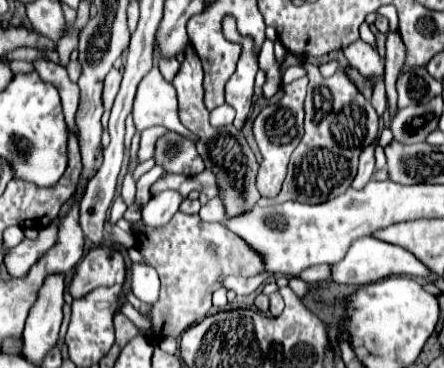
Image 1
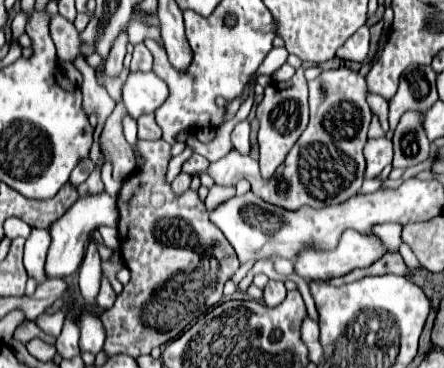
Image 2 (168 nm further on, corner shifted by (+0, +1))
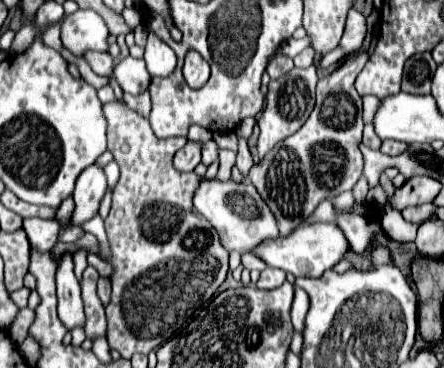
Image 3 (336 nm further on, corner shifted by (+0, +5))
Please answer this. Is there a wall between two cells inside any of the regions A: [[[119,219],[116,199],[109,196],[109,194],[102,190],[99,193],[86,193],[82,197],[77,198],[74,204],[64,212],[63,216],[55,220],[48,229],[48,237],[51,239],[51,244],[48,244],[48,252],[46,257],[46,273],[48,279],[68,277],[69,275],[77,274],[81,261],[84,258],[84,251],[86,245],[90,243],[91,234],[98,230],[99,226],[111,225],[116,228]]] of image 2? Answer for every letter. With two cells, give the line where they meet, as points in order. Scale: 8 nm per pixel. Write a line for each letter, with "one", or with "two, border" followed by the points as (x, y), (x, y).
A: one

